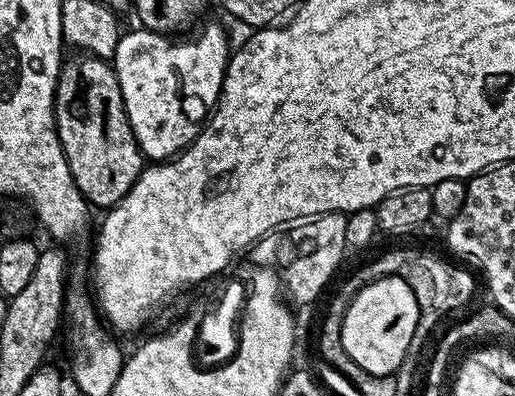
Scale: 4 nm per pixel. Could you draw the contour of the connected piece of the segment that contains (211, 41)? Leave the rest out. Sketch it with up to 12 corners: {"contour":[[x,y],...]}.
{"contour":[[220,25],[136,27],[114,58],[140,152],[183,153],[220,100]]}

